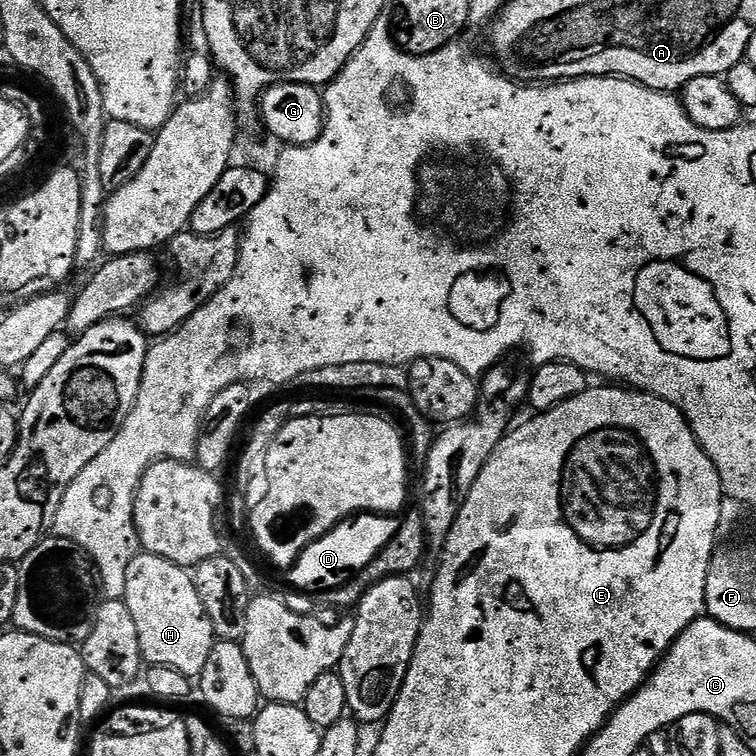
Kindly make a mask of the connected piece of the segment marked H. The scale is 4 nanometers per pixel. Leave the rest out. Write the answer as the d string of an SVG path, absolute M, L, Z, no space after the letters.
M141 551L126 570L123 601L134 617L134 627L138 629L141 657L149 665L170 666L182 670L187 676L199 677L218 637L210 626L202 598L198 598L193 573L166 558Z

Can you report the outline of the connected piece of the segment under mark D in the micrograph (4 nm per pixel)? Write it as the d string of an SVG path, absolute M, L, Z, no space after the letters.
M353 509L344 513L344 517L328 524L325 533L312 537L305 548L298 550L298 558L286 570L289 582L304 592L317 594L342 587L388 545L400 522L401 517L394 511Z

